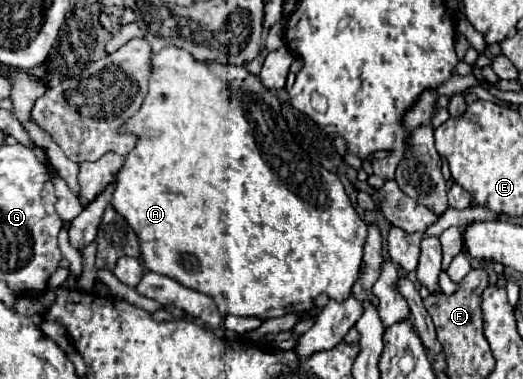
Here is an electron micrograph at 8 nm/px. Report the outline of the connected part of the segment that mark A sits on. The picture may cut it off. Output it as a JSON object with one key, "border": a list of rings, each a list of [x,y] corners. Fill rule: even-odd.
{"border":[[[167,46],[159,54],[151,56],[149,92],[139,112],[131,116],[123,128],[137,138],[137,144],[125,156],[125,162],[115,176],[115,192],[111,196],[111,206],[129,222],[129,226],[139,236],[141,258],[147,270],[169,276],[197,292],[209,294],[217,302],[221,314],[257,316],[263,320],[297,310],[301,314],[307,314],[307,310],[313,306],[313,298],[319,294],[327,294],[333,300],[345,300],[351,294],[351,286],[355,284],[363,262],[367,224],[357,216],[341,180],[325,168],[311,168],[309,156],[295,152],[297,144],[293,142],[293,136],[281,114],[281,102],[269,88],[265,88],[259,76],[251,74],[245,66],[199,62],[187,50]]]}

